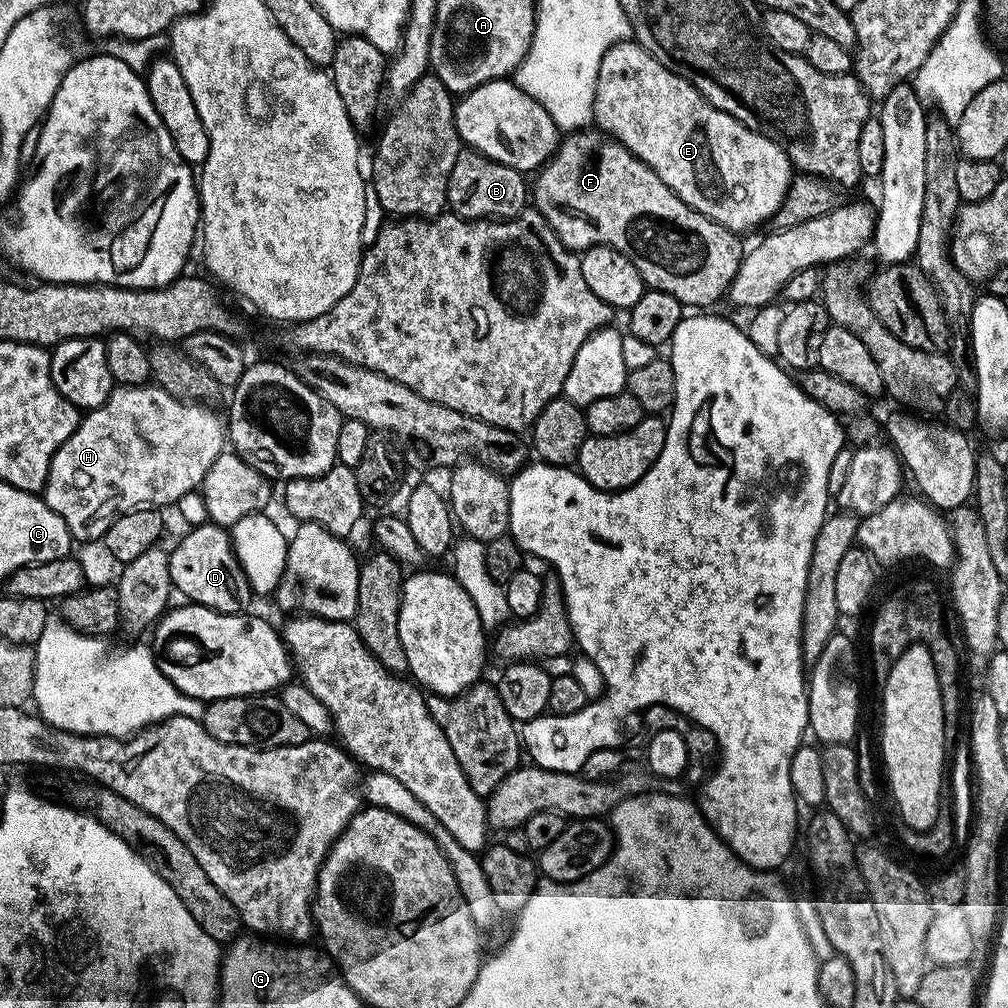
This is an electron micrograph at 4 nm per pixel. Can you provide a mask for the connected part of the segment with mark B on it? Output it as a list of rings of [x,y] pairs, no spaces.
[[[473,150],[461,151],[460,156],[454,162],[454,170],[450,170],[448,179],[448,202],[447,207],[451,215],[461,216],[463,220],[510,220],[513,216],[520,215],[525,211],[527,202],[530,200],[530,188],[524,185],[525,173],[500,162],[492,161],[483,154]]]

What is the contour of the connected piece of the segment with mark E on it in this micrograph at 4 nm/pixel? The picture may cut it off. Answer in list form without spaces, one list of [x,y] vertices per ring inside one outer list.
[[[635,39],[621,40],[619,44],[612,45],[611,48],[606,50],[604,57],[600,59],[600,69],[598,70],[596,89],[594,90],[592,118],[597,129],[606,133],[607,136],[612,136],[622,146],[626,146],[626,150],[630,150],[633,156],[637,156],[646,166],[650,166],[650,170],[654,170],[654,174],[658,174],[658,178],[662,178],[662,182],[666,182],[666,186],[670,186],[672,193],[678,198],[682,198],[682,202],[686,202],[686,206],[698,210],[706,218],[718,222],[731,232],[745,234],[744,232],[758,227],[759,224],[766,223],[767,220],[769,223],[782,206],[784,199],[788,197],[788,188],[792,184],[794,169],[792,163],[788,161],[788,155],[784,153],[782,145],[775,144],[773,140],[750,130],[730,114],[718,110],[692,83],[686,78],[682,78],[677,72],[671,72],[666,66],[662,66],[662,62],[658,62],[658,58],[649,54],[643,46],[636,43]]]

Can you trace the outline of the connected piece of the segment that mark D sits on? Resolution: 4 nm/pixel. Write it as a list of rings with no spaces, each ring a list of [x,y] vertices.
[[[207,522],[189,527],[187,531],[188,533],[177,542],[176,549],[172,548],[169,553],[170,578],[173,589],[177,593],[181,592],[185,601],[213,608],[216,612],[243,613],[244,607],[251,600],[254,600],[254,593],[246,574],[243,572],[239,558],[236,556],[229,529],[222,528],[219,524]]]

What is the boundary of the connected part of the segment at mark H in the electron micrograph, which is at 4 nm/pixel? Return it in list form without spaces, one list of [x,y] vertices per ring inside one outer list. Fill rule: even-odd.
[[[152,382],[142,385],[113,387],[112,393],[106,398],[106,402],[102,406],[91,409],[81,419],[79,426],[74,430],[74,434],[70,434],[70,438],[66,438],[66,442],[62,442],[62,446],[54,454],[54,458],[48,467],[48,477],[46,478],[42,499],[50,506],[50,510],[54,510],[54,514],[58,514],[66,522],[73,541],[99,541],[106,534],[109,526],[122,514],[132,512],[135,508],[163,509],[165,507],[164,504],[175,505],[186,494],[197,491],[203,485],[206,478],[206,470],[210,470],[210,466],[214,466],[214,458],[218,458],[226,448],[225,421],[222,419],[221,413],[219,416],[218,413],[211,412],[208,408],[211,407],[205,406],[200,402],[189,402],[174,398],[170,394],[166,394],[166,390],[157,388],[155,383]]]

